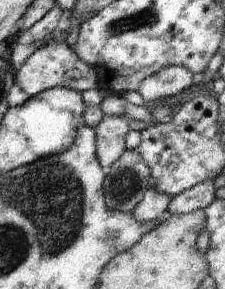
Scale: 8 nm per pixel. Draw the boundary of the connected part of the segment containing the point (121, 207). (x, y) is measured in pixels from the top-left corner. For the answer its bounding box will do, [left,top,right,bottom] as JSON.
[104,150,150,214]

